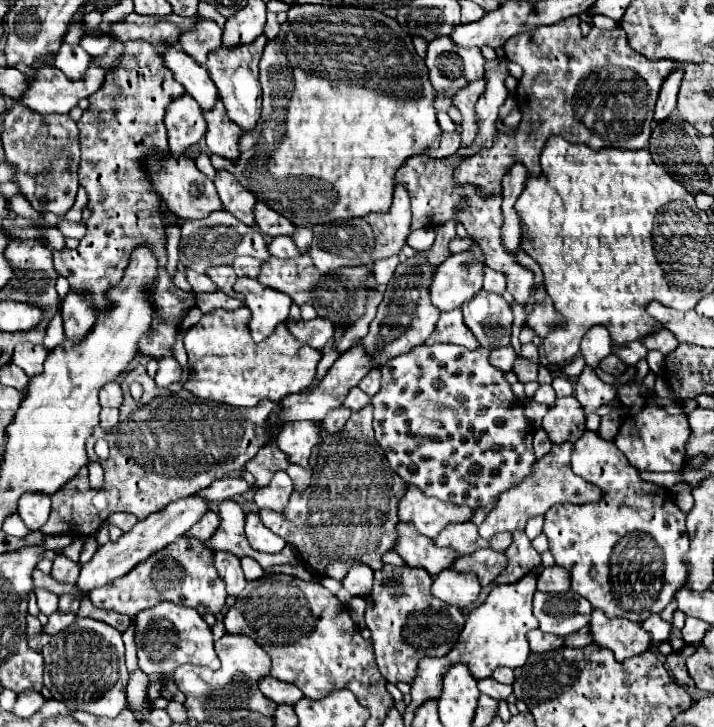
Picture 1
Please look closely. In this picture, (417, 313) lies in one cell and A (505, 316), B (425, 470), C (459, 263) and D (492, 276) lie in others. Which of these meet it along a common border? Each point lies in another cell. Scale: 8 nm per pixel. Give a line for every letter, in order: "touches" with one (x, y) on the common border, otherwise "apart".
A: apart
B: touches (401, 354)
C: touches (428, 292)
D: apart

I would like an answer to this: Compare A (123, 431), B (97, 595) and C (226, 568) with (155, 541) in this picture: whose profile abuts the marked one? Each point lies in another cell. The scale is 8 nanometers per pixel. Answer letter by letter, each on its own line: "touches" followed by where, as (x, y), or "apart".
A: touches (167, 504)
B: touches (135, 564)
C: apart

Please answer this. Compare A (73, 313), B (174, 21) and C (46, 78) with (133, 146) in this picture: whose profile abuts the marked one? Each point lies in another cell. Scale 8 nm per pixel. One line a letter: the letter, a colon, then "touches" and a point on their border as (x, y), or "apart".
A: touches (89, 297)
B: touches (141, 39)
C: touches (108, 71)

